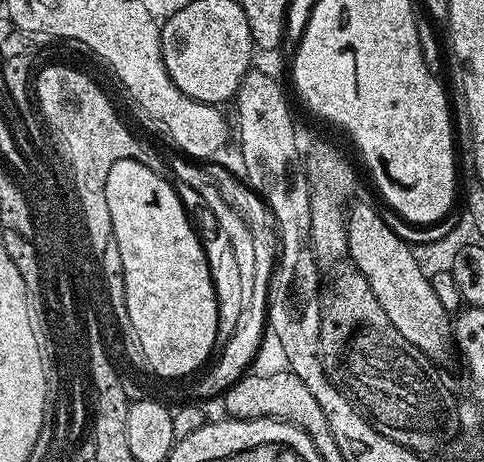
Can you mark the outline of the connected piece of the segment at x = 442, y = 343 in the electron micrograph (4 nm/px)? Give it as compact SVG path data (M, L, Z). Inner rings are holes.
M355 204L345 216L347 229L346 255L350 263L366 278L373 290L373 298L381 302L385 318L397 326L397 334L405 342L413 342L417 350L426 354L432 362L440 362L453 352L453 320L449 309L441 306L437 294L433 294L430 275L419 265L414 256L412 245L397 238L389 230L386 219L378 216L367 204ZM448 316L448 317L447 317Z

